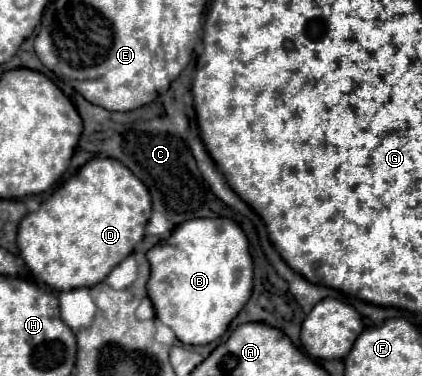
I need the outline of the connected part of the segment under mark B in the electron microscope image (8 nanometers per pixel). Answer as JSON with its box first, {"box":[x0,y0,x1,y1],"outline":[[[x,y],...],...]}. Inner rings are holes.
{"box":[146,217,252,345],"outline":[[[228,217],[214,219],[190,219],[178,225],[172,235],[146,253],[152,273],[148,281],[148,297],[156,309],[160,323],[170,327],[178,341],[184,345],[208,345],[220,339],[230,321],[242,311],[252,291],[252,257],[248,251],[248,239],[240,225]]]}

